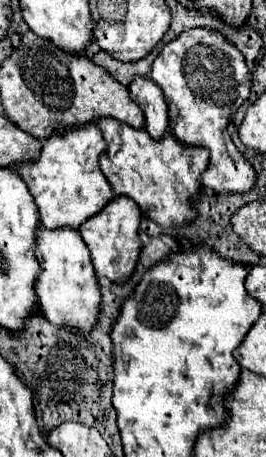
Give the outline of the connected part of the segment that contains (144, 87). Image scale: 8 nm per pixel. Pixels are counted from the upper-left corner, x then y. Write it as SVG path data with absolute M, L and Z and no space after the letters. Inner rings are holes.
M135 76L133 82L129 84L129 94L131 94L133 102L139 104L139 108L145 114L145 126L143 128L153 138L161 138L167 130L167 124L169 124L167 104L165 104L161 88L151 78Z

